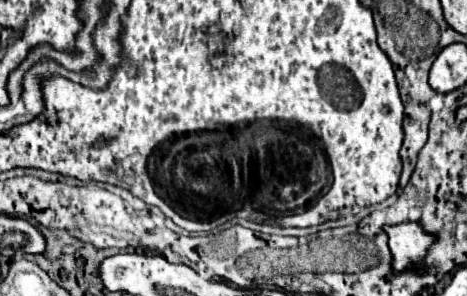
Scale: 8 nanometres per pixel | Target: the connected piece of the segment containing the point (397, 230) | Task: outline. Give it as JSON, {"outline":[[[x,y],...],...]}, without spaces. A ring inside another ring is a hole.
{"outline":[[[402,222],[394,226],[384,226],[388,234],[388,248],[392,256],[392,272],[426,272],[426,256],[432,244],[438,242],[436,234],[424,230],[420,222]]]}

